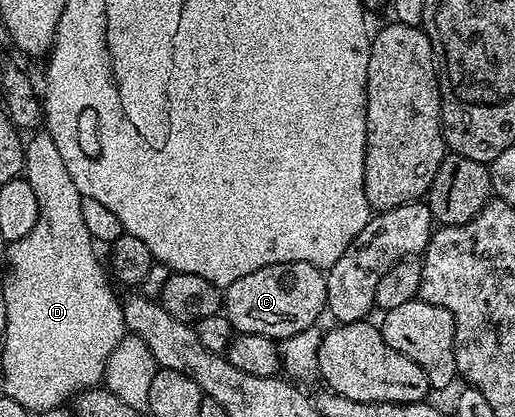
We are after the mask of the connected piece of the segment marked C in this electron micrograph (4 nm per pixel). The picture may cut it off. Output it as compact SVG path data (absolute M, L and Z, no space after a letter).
M284 262L252 270L244 278L236 278L224 289L224 315L230 320L235 333L264 334L276 341L300 334L319 323L318 315L326 312L326 272L308 262Z

